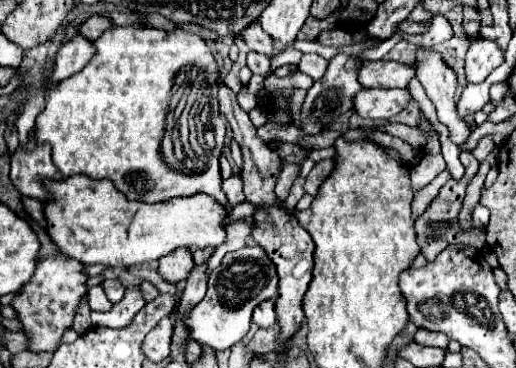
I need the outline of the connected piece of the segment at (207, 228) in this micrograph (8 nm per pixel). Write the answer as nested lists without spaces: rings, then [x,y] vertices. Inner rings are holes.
[[[71,176],[63,180],[43,180],[51,198],[43,204],[47,236],[57,250],[83,264],[135,266],[167,256],[175,248],[205,248],[225,242],[225,220],[229,212],[211,196],[193,194],[161,204],[141,204],[127,200],[109,180],[89,180]]]

